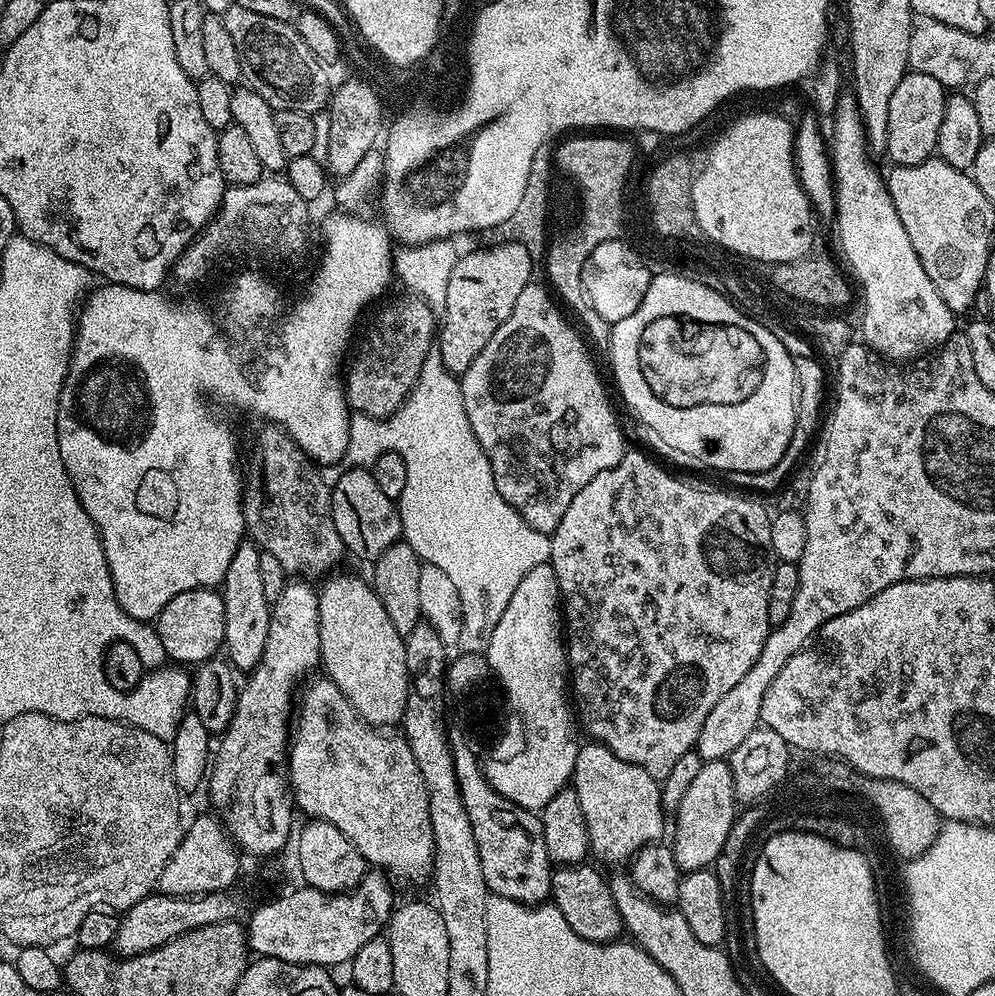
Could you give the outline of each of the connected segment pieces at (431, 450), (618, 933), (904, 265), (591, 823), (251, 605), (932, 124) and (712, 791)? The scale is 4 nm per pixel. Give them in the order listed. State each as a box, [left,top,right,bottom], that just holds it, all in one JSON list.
[[342,354,552,653],[550,862,624,944],[830,95,957,362],[570,743,666,865],[222,542,272,670],[886,71,946,166],[670,760,738,873]]

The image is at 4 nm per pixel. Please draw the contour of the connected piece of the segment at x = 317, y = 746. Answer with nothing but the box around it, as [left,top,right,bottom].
[286,680,434,884]

